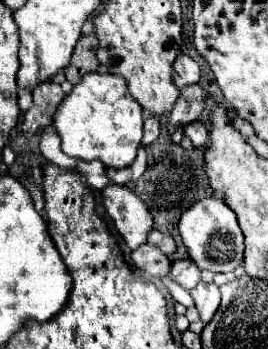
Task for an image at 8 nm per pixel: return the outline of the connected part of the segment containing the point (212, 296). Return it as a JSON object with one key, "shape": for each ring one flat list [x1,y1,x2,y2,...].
{"shape":[[199,282,193,290,191,290,191,296,195,300,195,306,201,314,201,320,203,322,209,322,213,318,213,314,217,312,219,308,219,288,211,282,211,284,205,284,205,282]]}

